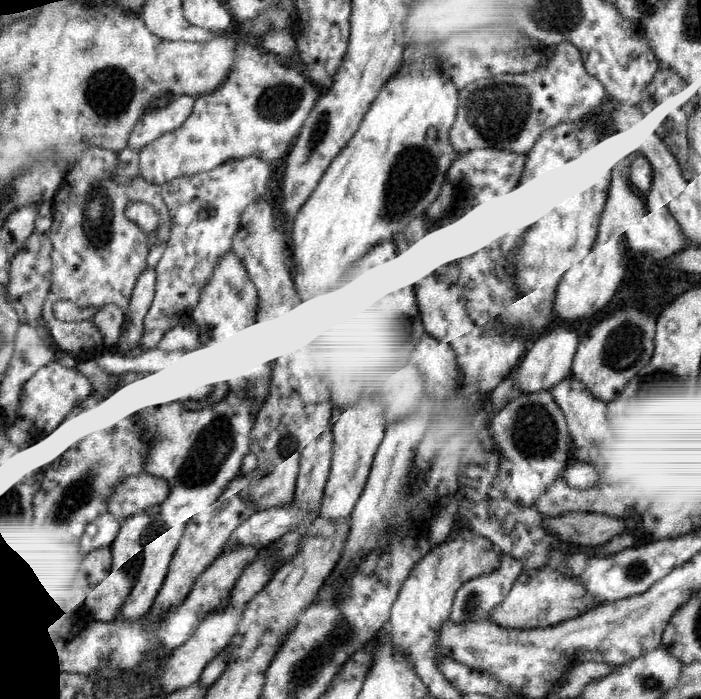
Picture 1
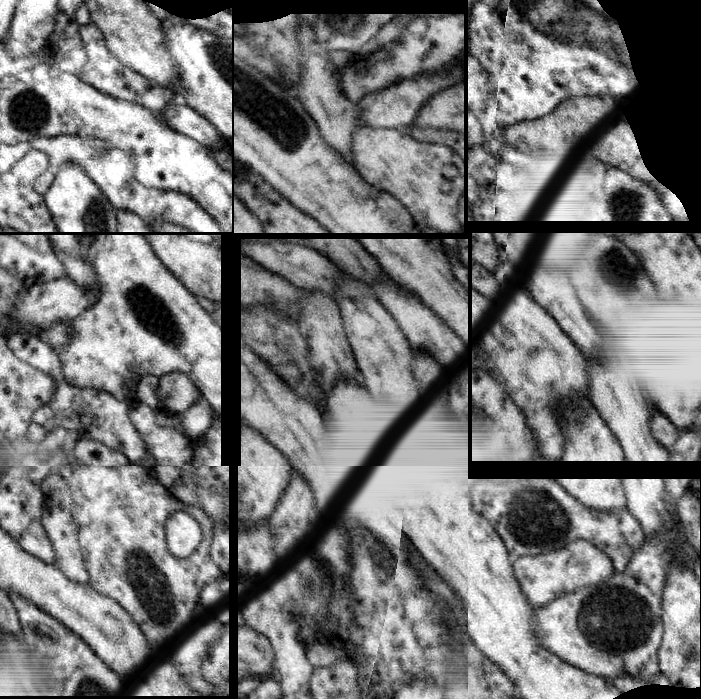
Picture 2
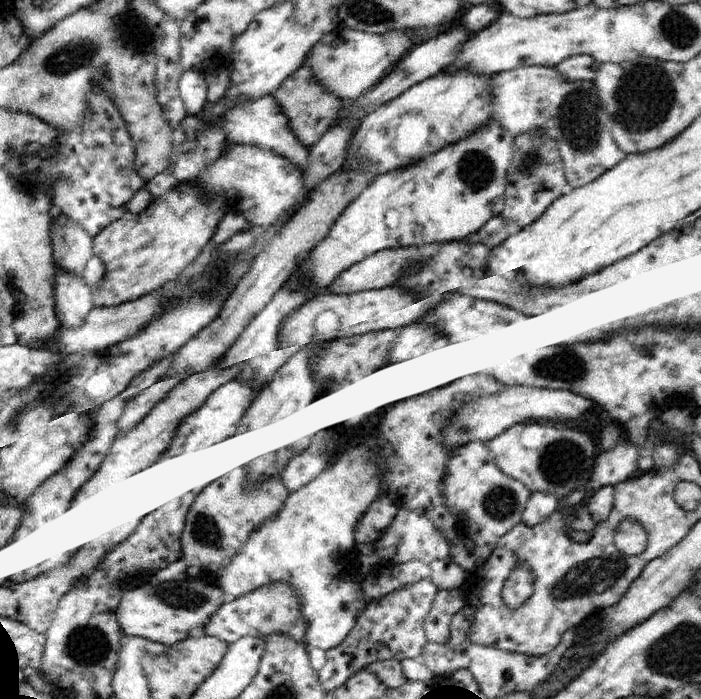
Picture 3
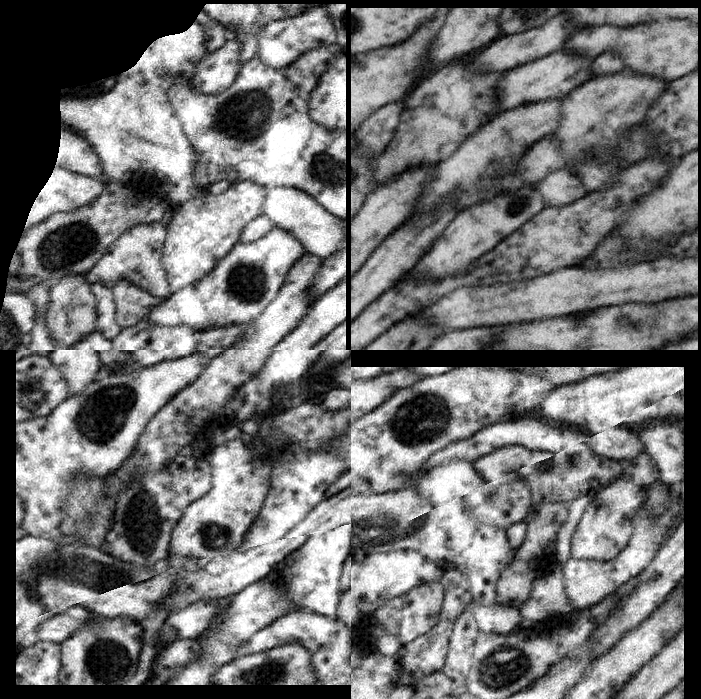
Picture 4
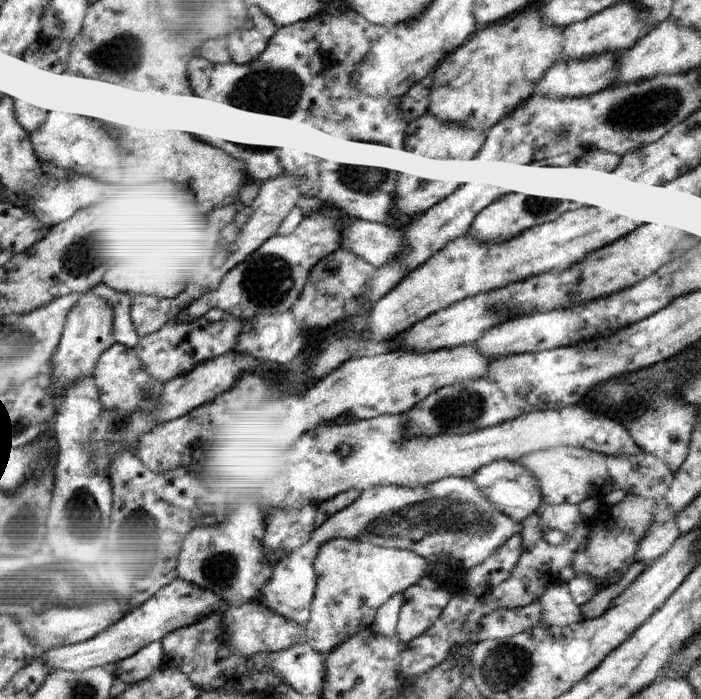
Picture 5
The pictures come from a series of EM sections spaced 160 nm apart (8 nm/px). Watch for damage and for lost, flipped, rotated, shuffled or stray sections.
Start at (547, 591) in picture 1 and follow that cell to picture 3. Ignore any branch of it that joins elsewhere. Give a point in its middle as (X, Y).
(74, 246)

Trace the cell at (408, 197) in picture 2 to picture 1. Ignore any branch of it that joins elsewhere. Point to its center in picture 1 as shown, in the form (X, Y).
(424, 601)

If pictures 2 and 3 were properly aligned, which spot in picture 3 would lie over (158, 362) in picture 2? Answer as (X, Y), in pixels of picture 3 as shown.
(343, 547)

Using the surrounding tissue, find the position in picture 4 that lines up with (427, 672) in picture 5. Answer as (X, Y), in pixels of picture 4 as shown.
(426, 676)

